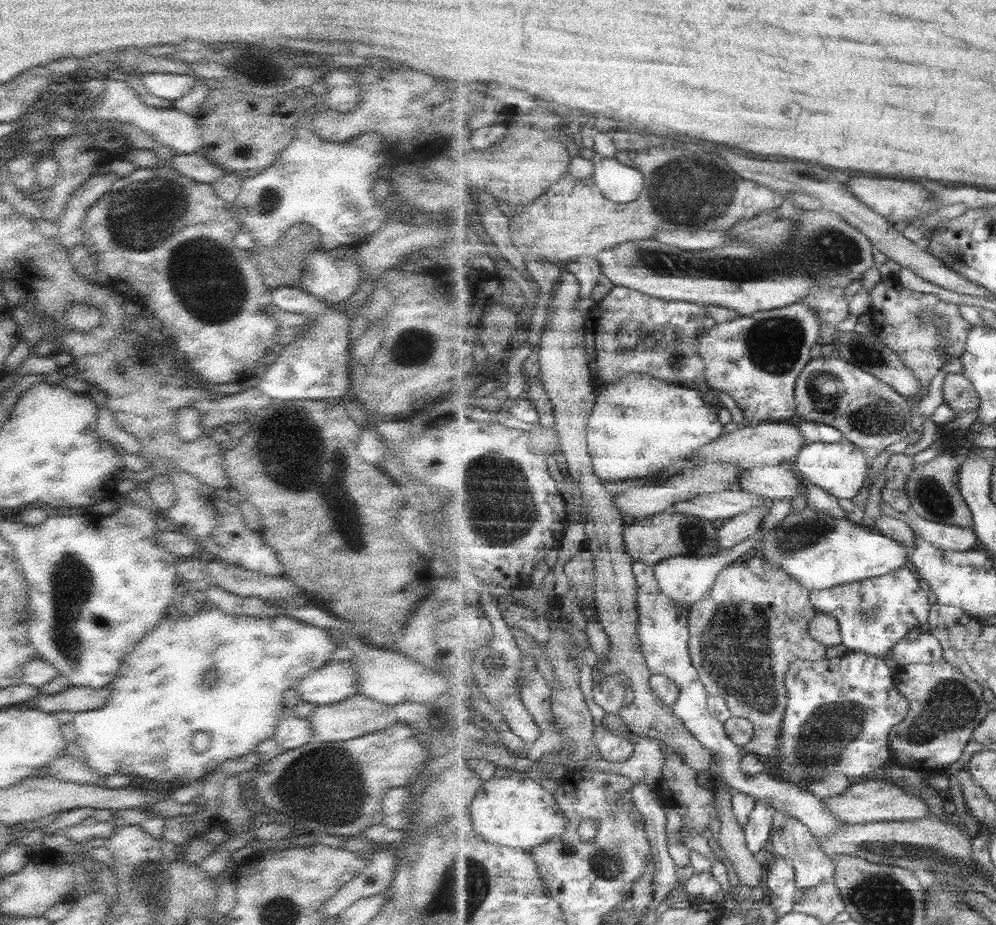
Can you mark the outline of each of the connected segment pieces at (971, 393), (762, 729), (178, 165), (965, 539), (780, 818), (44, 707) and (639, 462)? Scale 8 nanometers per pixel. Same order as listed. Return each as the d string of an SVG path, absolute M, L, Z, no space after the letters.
M947 374L942 386L944 403L955 413L977 411L980 408L980 396L964 374Z
M734 562L727 568L724 568L717 577L715 584L713 585L711 594L707 598L702 598L699 602L694 602L690 606L691 613L689 615L689 628L691 630L690 637L690 654L692 655L693 664L699 673L701 682L704 683L708 694L710 696L723 697L732 712L733 717L743 717L749 719L754 724L754 738L752 742L749 742L743 748L745 754L753 754L758 756L765 756L765 758L774 758L775 761L779 761L779 741L781 741L781 728L784 726L784 718L786 710L788 710L789 693L786 688L786 674L788 674L793 662L799 659L806 661L820 661L827 656L827 647L809 634L808 626L813 620L813 617L819 612L815 606L813 606L812 599L810 598L810 590L805 588L797 579L794 579L790 574L785 571L776 571L769 563L763 564L763 574L759 577L753 573L753 570L749 569L746 562Z
M201 153L179 154L173 156L173 162L167 164L174 170L178 170L183 176L192 178L197 182L211 184L225 172L221 167L209 162Z
M885 501L879 503L882 514L897 517L912 526L916 536L935 544L937 548L952 551L970 551L979 541L975 529L948 525L925 520L916 514L903 513L889 506Z
M778 812L774 819L774 827L770 840L772 841L773 854L784 858L796 873L797 893L800 898L805 893L805 890L811 890L813 886L825 884L825 882L835 877L836 864L832 859L827 858L827 855L820 849L816 842L811 829L795 820L793 816L787 816L783 812Z
M110 684L93 690L89 687L69 686L61 694L37 694L35 708L46 713L67 711L72 713L85 712L101 708L109 698Z
M625 373L616 383L597 388L596 394L595 408L588 422L588 449L594 471L604 482L653 476L671 464L677 464L678 459L693 456L706 444L728 433L722 420L722 409L705 402L703 394L688 386L665 382L649 373Z

